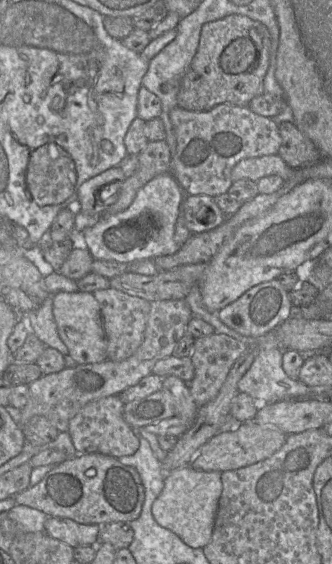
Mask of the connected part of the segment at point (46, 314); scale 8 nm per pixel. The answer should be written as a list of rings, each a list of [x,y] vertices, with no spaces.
[[[49,295],[42,305],[33,311],[21,314],[16,311],[18,318],[25,316],[30,331],[42,341],[47,347],[57,349],[63,356],[69,355],[68,348],[60,339],[57,324],[53,315],[53,296]]]

